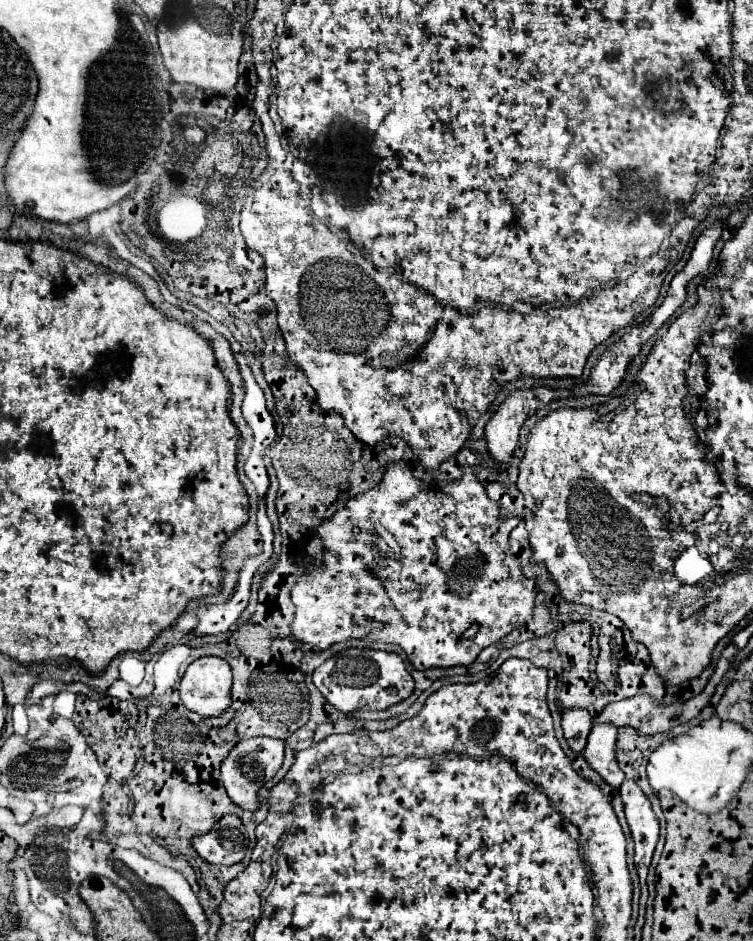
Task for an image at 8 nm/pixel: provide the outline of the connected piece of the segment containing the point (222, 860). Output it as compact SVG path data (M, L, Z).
M226 814L214 828L192 840L194 850L200 858L210 864L238 864L244 858L244 838L240 834L240 818L236 814Z

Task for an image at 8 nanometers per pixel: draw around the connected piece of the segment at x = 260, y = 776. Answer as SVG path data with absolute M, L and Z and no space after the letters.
M248 738L248 740L238 742L220 766L222 784L228 792L228 796L232 798L232 802L236 802L244 810L256 810L258 808L256 792L278 772L278 768L282 766L282 758L284 758L284 742L282 740Z

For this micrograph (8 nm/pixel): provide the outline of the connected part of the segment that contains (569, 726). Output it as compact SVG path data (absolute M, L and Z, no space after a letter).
M566 708L562 712L562 728L564 736L574 752L582 752L586 746L586 738L590 734L590 728L594 726L592 716L584 708Z

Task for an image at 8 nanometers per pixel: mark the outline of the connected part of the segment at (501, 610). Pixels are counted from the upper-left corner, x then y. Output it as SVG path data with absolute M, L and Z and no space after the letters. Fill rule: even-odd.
M390 464L390 468L386 468L380 484L376 488L372 488L370 492L364 492L356 498L346 500L344 510L334 512L334 516L322 520L322 526L316 528L318 538L324 544L322 550L322 564L318 566L310 566L304 568L306 564L302 564L300 568L308 572L310 578L298 578L298 584L294 584L290 596L292 596L292 604L296 606L296 614L292 620L292 636L298 642L306 642L318 648L328 648L334 642L342 642L348 638L362 638L362 640L382 640L382 642L392 642L398 644L408 660L412 662L412 666L416 670L426 670L426 668L448 668L448 666L468 666L476 660L476 656L480 654L480 650L484 650L486 646L498 642L500 638L504 638L506 634L510 634L514 628L520 628L522 624L526 624L532 618L534 612L534 598L536 598L536 580L534 578L526 578L522 574L522 568L516 560L516 556L510 552L510 542L508 536L510 532L518 526L518 516L502 516L498 504L494 504L494 500L488 498L484 484L476 478L474 468L464 466L462 468L462 478L450 482L446 488L436 488L434 492L430 492L428 484L416 476L412 476L410 468L406 468L406 464ZM470 628L478 628L478 632L474 636L462 638L462 634Z

